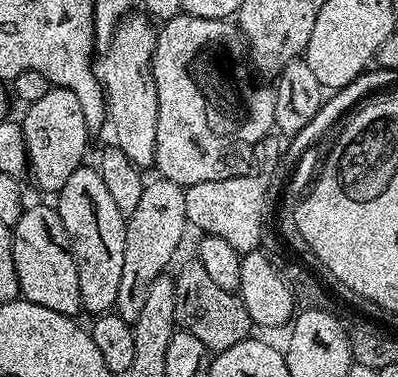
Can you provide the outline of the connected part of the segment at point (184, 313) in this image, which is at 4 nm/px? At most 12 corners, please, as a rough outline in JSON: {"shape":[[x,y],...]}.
{"shape":[[197,259],[174,274],[178,328],[212,354],[252,336],[238,293]]}

